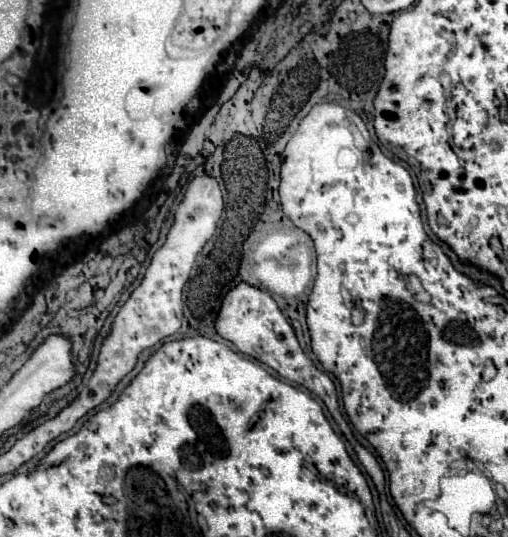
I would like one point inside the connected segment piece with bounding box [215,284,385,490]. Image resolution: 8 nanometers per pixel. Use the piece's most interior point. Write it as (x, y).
(250, 318)

